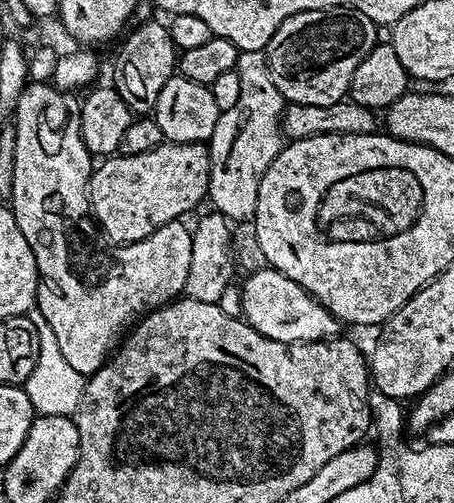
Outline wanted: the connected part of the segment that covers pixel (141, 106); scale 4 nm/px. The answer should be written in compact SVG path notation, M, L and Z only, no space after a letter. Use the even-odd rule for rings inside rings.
M142 20L137 23L141 25L134 24L124 34L125 42L122 43L121 50L117 53L117 62L113 65L112 88L117 90L123 103L127 103L127 107L135 115L152 114L159 99L159 91L163 91L163 83L167 83L167 79L175 75L179 65L179 50L173 44L168 24L161 22L160 25L153 20Z

